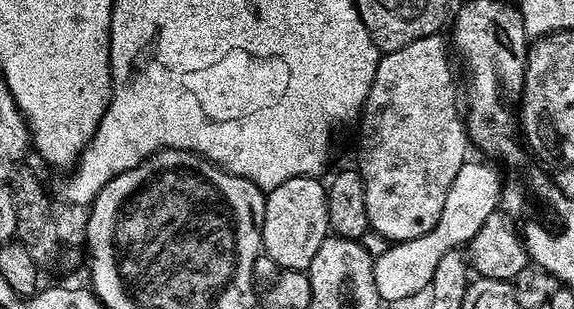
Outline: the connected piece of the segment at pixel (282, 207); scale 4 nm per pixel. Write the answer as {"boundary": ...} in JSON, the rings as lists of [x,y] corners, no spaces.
{"boundary":[[[317,176],[288,179],[266,193],[264,215],[260,219],[261,252],[270,256],[279,270],[309,270],[316,251],[320,251],[320,243],[330,233],[326,185],[318,180]]]}

